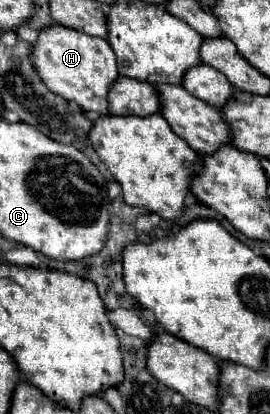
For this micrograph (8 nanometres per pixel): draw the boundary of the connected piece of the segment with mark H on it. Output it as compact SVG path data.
M51 24L39 32L39 38L31 46L31 62L53 94L79 104L83 110L107 114L107 90L119 74L115 54L109 50L105 38L87 36L73 28Z

